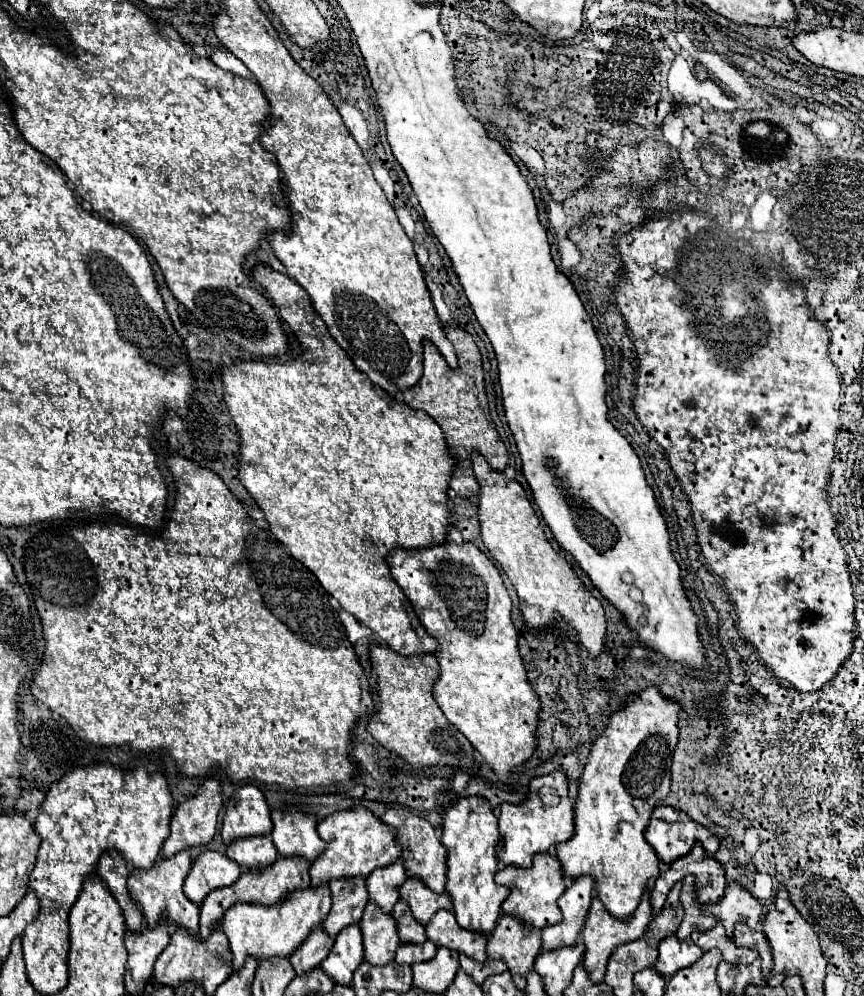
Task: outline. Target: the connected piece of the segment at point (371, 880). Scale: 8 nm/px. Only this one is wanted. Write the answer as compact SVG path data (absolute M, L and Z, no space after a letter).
M397 860L395 864L391 864L387 868L373 870L365 878L369 900L373 900L379 906L379 910L383 910L385 914L391 914L393 906L399 900L399 886L405 880L407 880L407 876L405 876L405 868L403 868L401 860Z

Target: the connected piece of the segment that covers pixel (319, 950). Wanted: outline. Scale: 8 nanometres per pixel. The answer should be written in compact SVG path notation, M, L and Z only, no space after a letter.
M317 928L317 930L303 942L303 946L299 946L299 948L295 950L295 954L289 956L289 962L291 962L291 966L295 968L295 974L297 974L297 976L303 976L303 974L307 974L309 970L317 968L317 966L327 958L331 946L333 946L333 940L327 938L327 934L325 934L321 928Z

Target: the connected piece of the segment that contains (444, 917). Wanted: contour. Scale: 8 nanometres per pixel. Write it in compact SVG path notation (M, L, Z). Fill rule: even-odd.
M439 910L433 916L433 920L425 926L425 934L427 934L427 940L435 942L435 946L443 946L443 948L449 948L449 950L463 952L465 956L469 956L477 962L487 960L487 954L485 954L487 936L463 930L455 922L453 912Z

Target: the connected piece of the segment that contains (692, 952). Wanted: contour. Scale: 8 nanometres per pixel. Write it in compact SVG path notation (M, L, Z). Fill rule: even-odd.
M669 936L659 944L659 960L655 964L655 970L665 978L671 978L685 966L697 962L699 956L703 956L703 952L691 940L681 942L675 936Z

